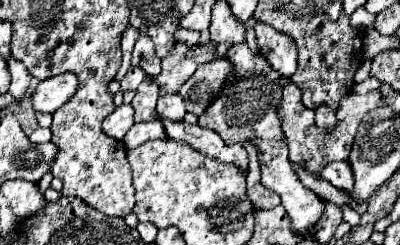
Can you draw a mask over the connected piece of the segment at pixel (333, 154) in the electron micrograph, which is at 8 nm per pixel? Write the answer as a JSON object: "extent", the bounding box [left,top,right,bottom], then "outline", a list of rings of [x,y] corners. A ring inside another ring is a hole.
{"extent":[276,78,382,176],"outline":[[[280,78],[278,82],[280,82],[280,88],[282,88],[282,98],[280,98],[280,106],[276,106],[276,114],[282,120],[282,130],[284,130],[286,140],[288,140],[290,162],[300,164],[302,168],[310,170],[314,176],[318,176],[318,170],[326,162],[348,160],[356,130],[358,130],[364,114],[368,114],[368,110],[376,110],[376,106],[380,106],[380,102],[382,102],[380,92],[368,92],[368,94],[362,94],[362,96],[358,96],[356,92],[350,92],[340,100],[340,106],[336,110],[338,122],[334,126],[334,130],[332,132],[322,132],[314,124],[314,112],[302,104],[302,94],[298,92],[300,88],[290,78]]]}

